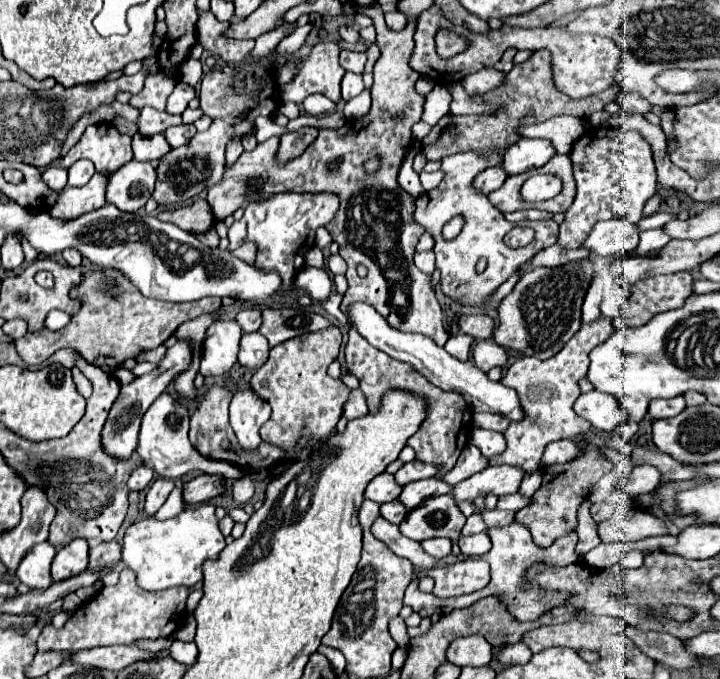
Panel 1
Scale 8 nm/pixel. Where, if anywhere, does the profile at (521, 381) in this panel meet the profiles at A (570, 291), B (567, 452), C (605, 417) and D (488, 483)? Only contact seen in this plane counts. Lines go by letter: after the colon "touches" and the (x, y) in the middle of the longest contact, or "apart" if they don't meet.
A: touches (558, 351)
B: touches (549, 443)
C: touches (580, 415)
D: touches (509, 464)

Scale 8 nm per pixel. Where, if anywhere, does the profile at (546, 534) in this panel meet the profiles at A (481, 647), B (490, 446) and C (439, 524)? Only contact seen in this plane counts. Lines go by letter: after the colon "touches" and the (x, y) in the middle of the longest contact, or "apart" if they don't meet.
A: apart
B: apart
C: apart

